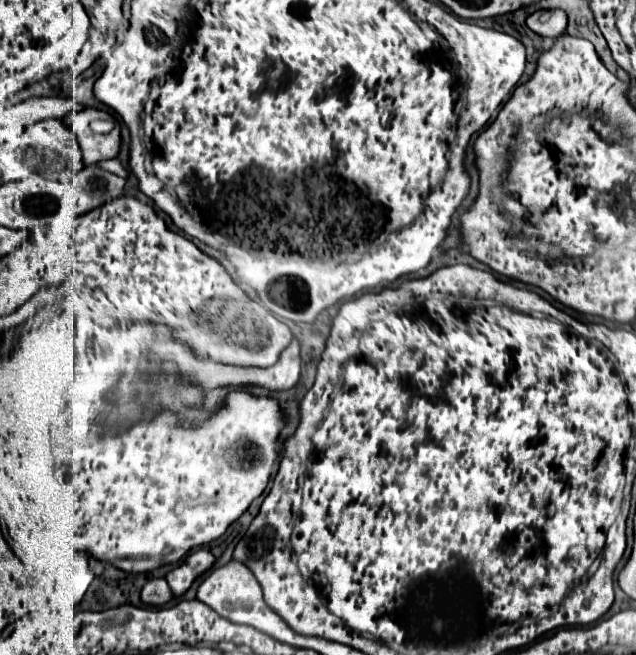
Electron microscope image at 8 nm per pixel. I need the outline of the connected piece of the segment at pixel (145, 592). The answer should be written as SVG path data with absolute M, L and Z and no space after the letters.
M152 579L142 589L142 601L146 605L158 605L160 607L160 605L166 605L168 601L172 601L172 597L174 597L174 593L168 587L166 579Z

